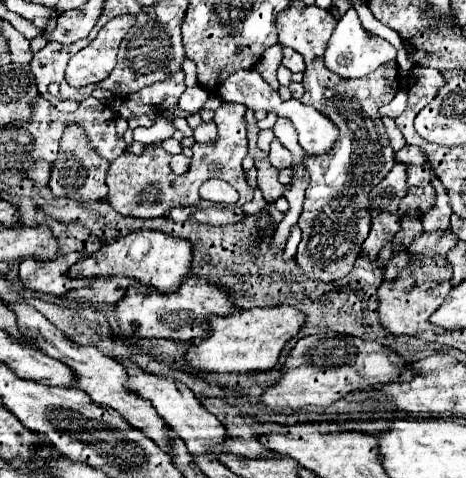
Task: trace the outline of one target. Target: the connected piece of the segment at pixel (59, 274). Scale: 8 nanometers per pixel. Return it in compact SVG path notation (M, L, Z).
M67 253L59 255L53 261L37 261L37 259L23 259L19 263L19 283L27 289L57 295L61 297L69 289L89 285L89 279L69 279L67 271L73 263L81 259L81 253Z

